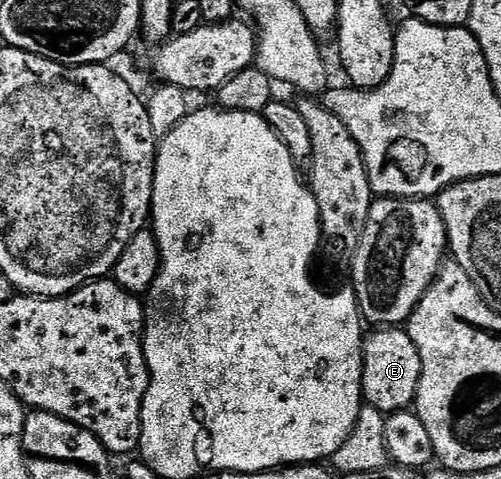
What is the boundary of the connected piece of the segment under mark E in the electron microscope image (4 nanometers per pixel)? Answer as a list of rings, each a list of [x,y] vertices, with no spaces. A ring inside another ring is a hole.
[[[402,326],[375,329],[363,340],[363,397],[366,406],[376,407],[378,411],[406,411],[417,397],[417,385],[421,381],[421,353],[417,353],[417,345],[408,337]]]

